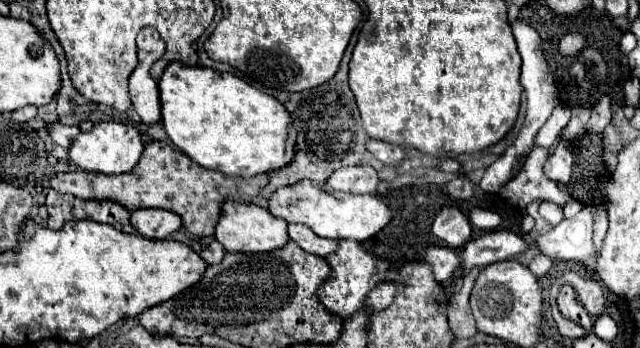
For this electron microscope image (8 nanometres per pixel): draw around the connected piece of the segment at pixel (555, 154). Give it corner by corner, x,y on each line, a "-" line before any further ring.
560,141
544,165
544,175
558,185
566,185
570,181
570,167
572,167
572,153
568,145

